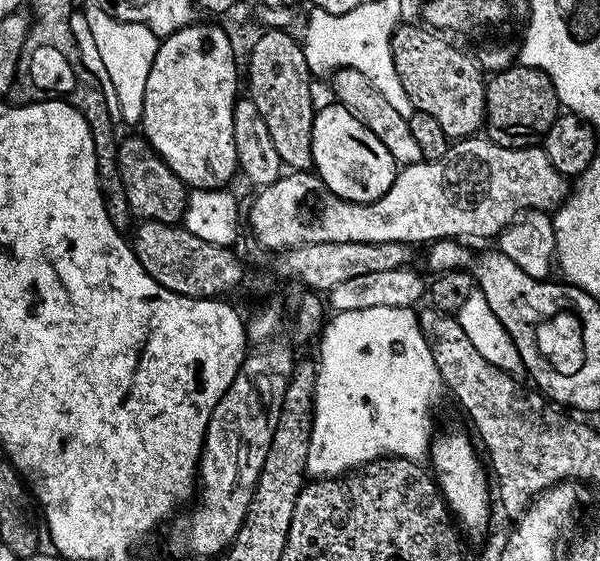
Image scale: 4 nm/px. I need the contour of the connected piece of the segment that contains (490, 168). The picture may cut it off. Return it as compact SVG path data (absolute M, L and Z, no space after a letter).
M473 136L470 138L461 138L453 141L449 145L448 151L441 159L433 162L419 161L409 166L397 169L396 179L390 184L390 188L378 200L373 202L351 202L345 198L340 198L334 192L330 192L330 188L320 178L319 174L309 172L308 170L298 170L295 172L281 173L280 179L274 184L263 187L259 191L260 194L252 202L252 207L246 210L246 222L252 225L252 234L271 252L279 252L281 250L293 250L296 246L305 246L306 244L326 244L327 242L406 242L409 244L417 244L416 242L424 242L423 244L431 244L441 238L455 238L457 240L469 240L468 238L492 238L495 239L508 227L515 218L520 217L525 210L546 210L555 211L560 203L568 197L570 193L570 182L563 174L559 174L554 168L554 164L550 164L550 160L546 156L546 152L539 145L527 146L525 150L518 148L506 148L499 146L493 142L489 142L487 137Z

